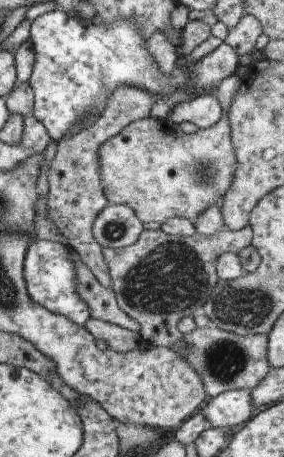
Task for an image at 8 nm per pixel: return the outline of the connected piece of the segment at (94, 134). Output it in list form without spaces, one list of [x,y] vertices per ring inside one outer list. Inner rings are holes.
[[[117,86],[101,112],[101,116],[89,126],[83,129],[69,140],[58,141],[57,152],[49,164],[47,171],[47,218],[55,224],[57,232],[65,236],[67,244],[79,256],[79,260],[89,268],[91,274],[99,286],[111,288],[109,272],[102,256],[102,248],[91,236],[91,224],[97,214],[108,205],[103,188],[101,188],[101,174],[99,174],[99,158],[97,148],[107,142],[131,122],[147,119],[149,108],[155,102],[155,96],[147,90],[139,90],[137,86]]]

